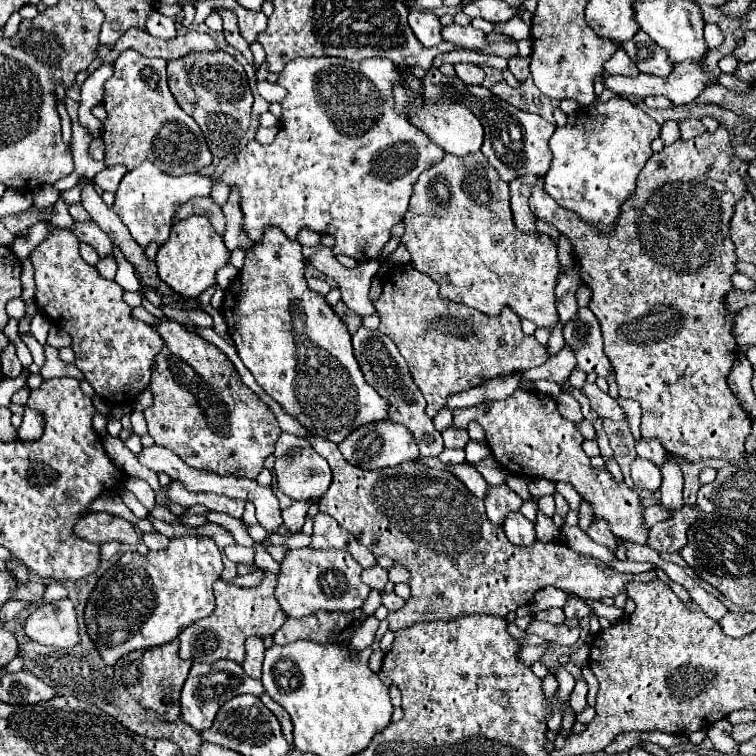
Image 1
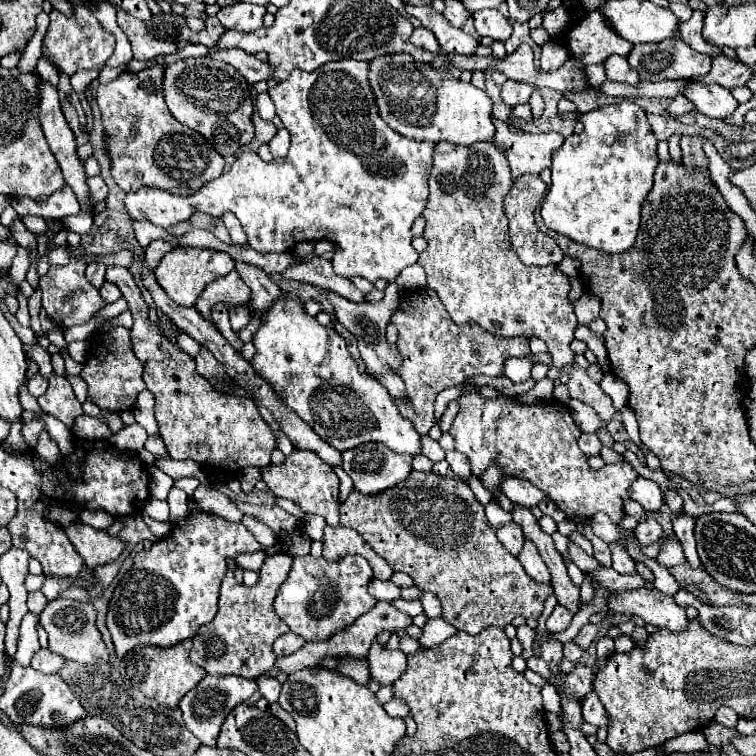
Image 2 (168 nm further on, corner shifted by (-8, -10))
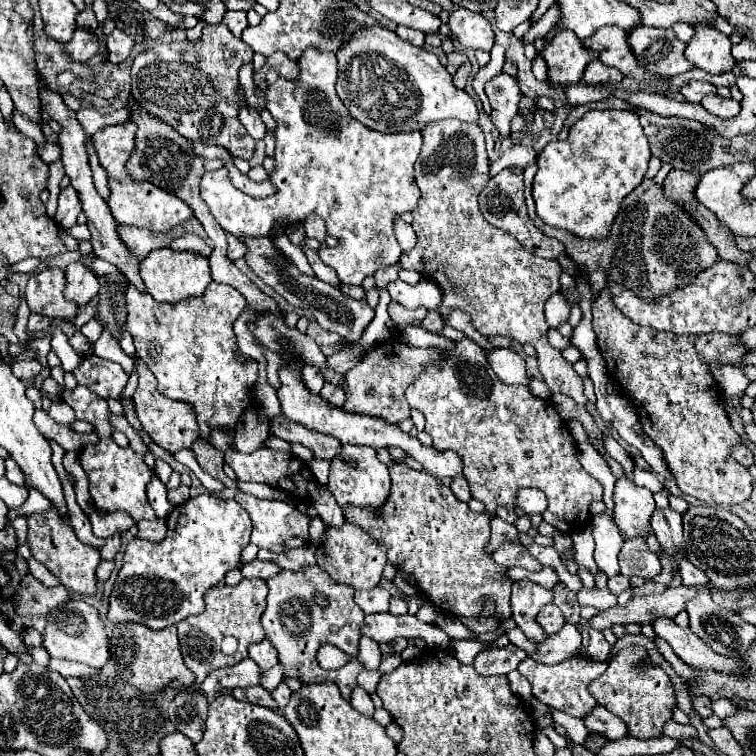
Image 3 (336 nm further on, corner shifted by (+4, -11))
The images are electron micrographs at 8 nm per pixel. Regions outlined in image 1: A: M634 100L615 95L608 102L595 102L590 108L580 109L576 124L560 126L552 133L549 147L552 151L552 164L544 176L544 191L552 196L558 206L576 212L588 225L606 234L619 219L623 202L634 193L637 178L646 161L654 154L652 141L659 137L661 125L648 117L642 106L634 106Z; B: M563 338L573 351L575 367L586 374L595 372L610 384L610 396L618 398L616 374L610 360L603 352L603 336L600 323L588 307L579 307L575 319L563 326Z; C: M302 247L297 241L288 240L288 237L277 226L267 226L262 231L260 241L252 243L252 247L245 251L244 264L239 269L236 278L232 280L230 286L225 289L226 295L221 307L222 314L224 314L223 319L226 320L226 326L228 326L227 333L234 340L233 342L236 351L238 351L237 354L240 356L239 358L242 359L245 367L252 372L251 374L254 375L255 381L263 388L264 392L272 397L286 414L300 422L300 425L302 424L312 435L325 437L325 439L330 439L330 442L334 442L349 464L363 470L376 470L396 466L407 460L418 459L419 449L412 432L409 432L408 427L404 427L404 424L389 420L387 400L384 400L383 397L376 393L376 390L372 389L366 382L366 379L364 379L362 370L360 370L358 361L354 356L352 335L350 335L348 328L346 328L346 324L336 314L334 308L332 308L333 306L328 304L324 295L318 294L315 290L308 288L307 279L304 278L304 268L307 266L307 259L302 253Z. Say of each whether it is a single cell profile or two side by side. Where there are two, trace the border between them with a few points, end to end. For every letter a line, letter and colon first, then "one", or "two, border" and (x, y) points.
A: one
B: one
C: two, border (387, 418), (384, 417), (359, 425), (336, 444)

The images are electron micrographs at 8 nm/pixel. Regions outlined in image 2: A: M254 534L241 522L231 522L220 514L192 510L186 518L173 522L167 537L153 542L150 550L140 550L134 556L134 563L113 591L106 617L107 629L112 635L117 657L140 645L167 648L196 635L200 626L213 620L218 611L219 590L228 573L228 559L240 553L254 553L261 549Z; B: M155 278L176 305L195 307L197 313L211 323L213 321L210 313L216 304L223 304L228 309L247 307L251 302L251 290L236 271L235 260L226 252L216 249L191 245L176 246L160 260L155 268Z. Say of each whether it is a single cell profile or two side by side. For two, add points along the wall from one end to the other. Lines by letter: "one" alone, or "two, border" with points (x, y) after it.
A: one
B: two, border (234, 269), (210, 282), (195, 299), (195, 306)

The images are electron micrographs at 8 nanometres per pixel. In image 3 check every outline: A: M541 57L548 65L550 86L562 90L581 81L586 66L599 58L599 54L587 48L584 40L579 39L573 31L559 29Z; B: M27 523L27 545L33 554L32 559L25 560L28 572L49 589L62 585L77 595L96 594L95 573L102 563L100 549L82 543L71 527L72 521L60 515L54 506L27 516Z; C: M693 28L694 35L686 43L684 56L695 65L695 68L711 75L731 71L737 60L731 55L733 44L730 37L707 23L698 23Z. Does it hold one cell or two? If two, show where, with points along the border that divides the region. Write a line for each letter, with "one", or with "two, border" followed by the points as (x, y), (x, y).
A: one
B: two, border (32, 557), (41, 562), (61, 584)
C: one

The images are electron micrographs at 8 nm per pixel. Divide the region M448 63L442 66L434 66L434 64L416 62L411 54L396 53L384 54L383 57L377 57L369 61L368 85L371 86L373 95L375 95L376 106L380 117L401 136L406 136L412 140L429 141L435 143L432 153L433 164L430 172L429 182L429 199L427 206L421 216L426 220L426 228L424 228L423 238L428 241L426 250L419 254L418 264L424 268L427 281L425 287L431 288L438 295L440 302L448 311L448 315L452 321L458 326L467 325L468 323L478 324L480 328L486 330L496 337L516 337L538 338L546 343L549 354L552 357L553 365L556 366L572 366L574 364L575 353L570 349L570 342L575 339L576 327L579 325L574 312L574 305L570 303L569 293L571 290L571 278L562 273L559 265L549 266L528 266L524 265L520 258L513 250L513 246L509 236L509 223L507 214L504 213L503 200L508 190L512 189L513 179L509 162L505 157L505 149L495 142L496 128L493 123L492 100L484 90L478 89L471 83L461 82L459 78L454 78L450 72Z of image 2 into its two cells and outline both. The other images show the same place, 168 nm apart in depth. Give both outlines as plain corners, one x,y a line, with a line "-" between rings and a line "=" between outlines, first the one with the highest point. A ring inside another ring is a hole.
396,53
384,54
369,61
368,85
375,95
376,106
380,117
401,136
412,140
453,142
456,145
470,146
478,141
488,141
495,137
496,128
493,123
492,100
484,90
478,89
471,83
461,82
454,78
450,72
448,63
442,66
416,62
411,54
=
495,137
490,138
488,141
478,141
475,145
462,146
456,145
449,141
440,141
435,143
432,153
433,164
432,171
430,172
429,182
429,199
427,206
422,212
421,216
426,220
426,228
424,228
423,238
428,241
426,250
419,254
418,264
424,268
427,281
425,287
431,288
433,292
438,295
440,302
448,311
448,315
452,321
458,326
467,325
468,323
478,324
480,328
486,330
496,337
516,337
522,336
523,338
538,338
546,343
549,354
552,357
553,365
556,366
572,366
574,364
575,353
570,349
570,342
575,339
576,327
579,325
574,312
574,305
570,303
569,293
571,290
571,278
562,273
559,265
549,266
528,266
524,265
520,258
513,250
513,246
509,236
509,223
507,214
504,213
503,200
508,190
512,189
513,179
511,170
509,169
509,162
505,157
505,149
501,145
497,145

